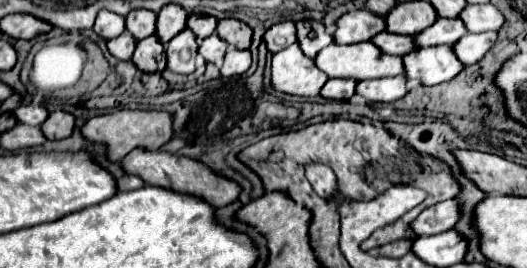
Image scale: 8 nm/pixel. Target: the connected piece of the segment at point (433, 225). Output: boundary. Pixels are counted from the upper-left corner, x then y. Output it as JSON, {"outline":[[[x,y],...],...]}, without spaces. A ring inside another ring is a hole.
{"outline":[[[448,199],[442,201],[426,211],[422,211],[418,215],[418,219],[414,221],[412,229],[414,233],[418,233],[418,237],[422,235],[436,235],[442,231],[452,229],[462,217],[462,205],[458,199]]]}

